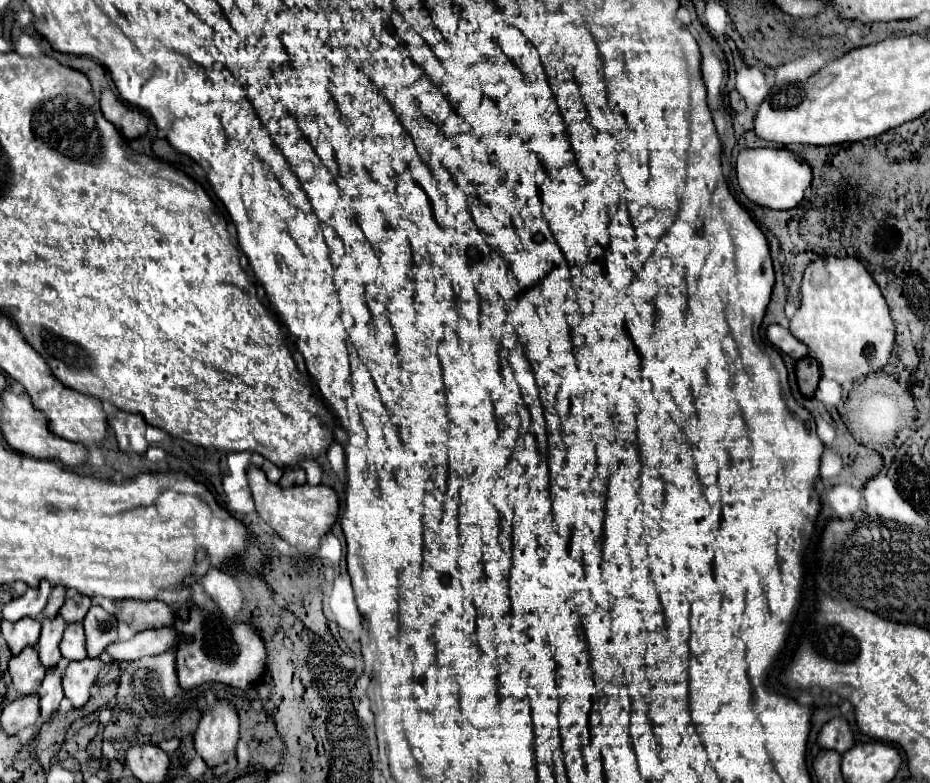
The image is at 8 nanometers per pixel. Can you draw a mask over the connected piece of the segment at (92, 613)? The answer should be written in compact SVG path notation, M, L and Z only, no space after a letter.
M93 606L87 612L83 628L89 658L99 658L105 652L105 648L117 640L117 620L111 614L107 614L101 606Z

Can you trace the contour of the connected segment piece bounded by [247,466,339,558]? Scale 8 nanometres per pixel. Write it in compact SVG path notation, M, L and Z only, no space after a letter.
M259 468L247 470L251 494L259 516L291 546L299 548L305 558L313 558L313 550L319 548L321 536L333 526L339 514L339 500L333 488L329 486L303 486L303 488L281 488L275 482L269 482Z

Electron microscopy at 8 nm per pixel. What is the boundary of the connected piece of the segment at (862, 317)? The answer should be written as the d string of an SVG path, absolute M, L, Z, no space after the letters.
M835 256L819 258L807 266L801 284L801 306L791 318L789 330L815 352L823 378L839 384L883 368L895 340L887 302L871 274L859 260Z

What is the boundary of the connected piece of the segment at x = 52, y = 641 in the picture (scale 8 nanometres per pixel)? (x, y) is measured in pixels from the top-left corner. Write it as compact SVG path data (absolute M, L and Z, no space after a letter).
M57 616L55 620L47 620L47 618L43 620L43 630L41 630L37 650L39 650L39 660L45 670L57 668L57 664L63 658L59 652L59 642L63 638L65 628L67 628L67 624L63 622L61 616Z

